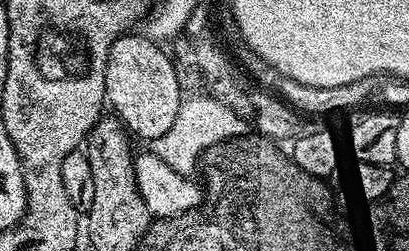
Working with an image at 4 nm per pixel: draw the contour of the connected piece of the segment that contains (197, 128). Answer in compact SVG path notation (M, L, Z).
M194 93L187 96L176 113L172 127L150 143L150 151L164 160L164 163L180 174L191 178L197 172L201 156L214 145L241 138L247 132L246 122L239 119L227 105L220 103L208 93Z

